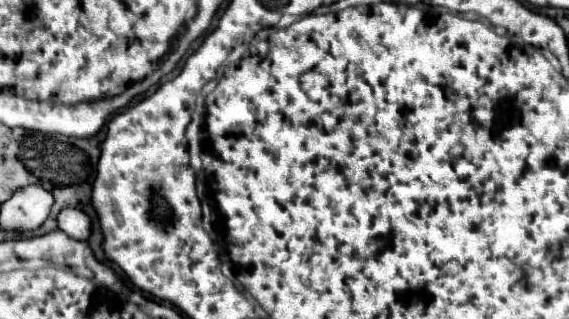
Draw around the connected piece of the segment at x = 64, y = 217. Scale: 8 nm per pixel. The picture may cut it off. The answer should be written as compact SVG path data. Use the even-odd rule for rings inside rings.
M64 208L58 214L58 228L74 240L86 240L90 236L90 218L76 208Z

